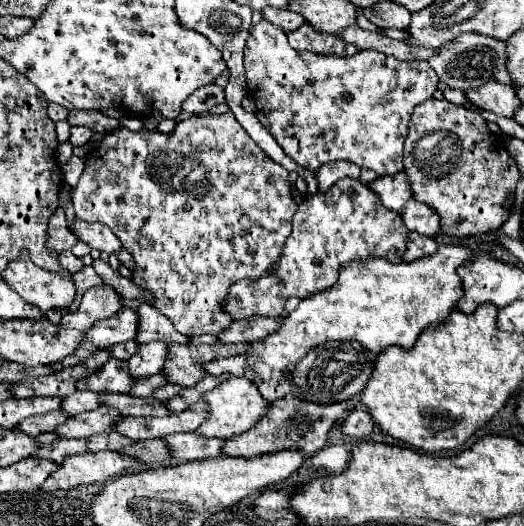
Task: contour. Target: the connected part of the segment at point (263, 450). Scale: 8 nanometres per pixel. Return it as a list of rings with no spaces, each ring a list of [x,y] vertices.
[[[285,396],[281,400],[269,402],[267,414],[247,432],[233,436],[231,440],[225,440],[223,454],[225,456],[243,456],[243,458],[255,458],[261,454],[271,454],[279,450],[299,450],[303,458],[313,456],[317,450],[321,450],[327,442],[327,434],[333,428],[335,422],[339,422],[343,416],[347,416],[349,410],[353,410],[355,404],[343,402],[343,404],[313,404],[305,402],[293,396]]]

